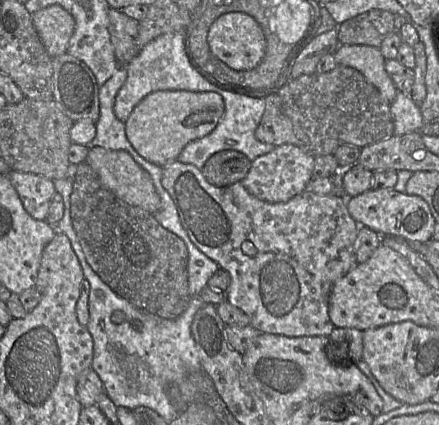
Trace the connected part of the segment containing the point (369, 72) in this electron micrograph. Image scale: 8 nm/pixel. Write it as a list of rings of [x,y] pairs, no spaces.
[[[339,45],[333,53],[337,65],[354,68],[375,86],[388,103],[396,97],[397,89],[384,68],[385,58],[379,48],[367,45]]]

